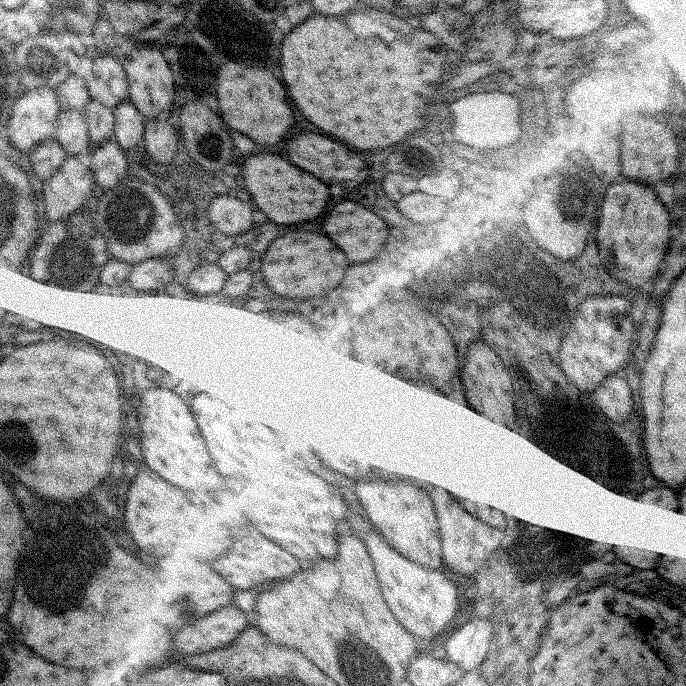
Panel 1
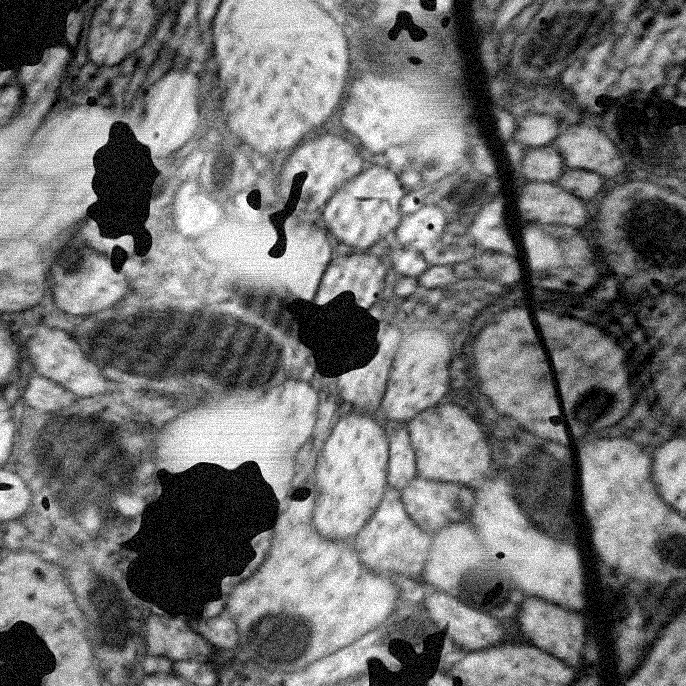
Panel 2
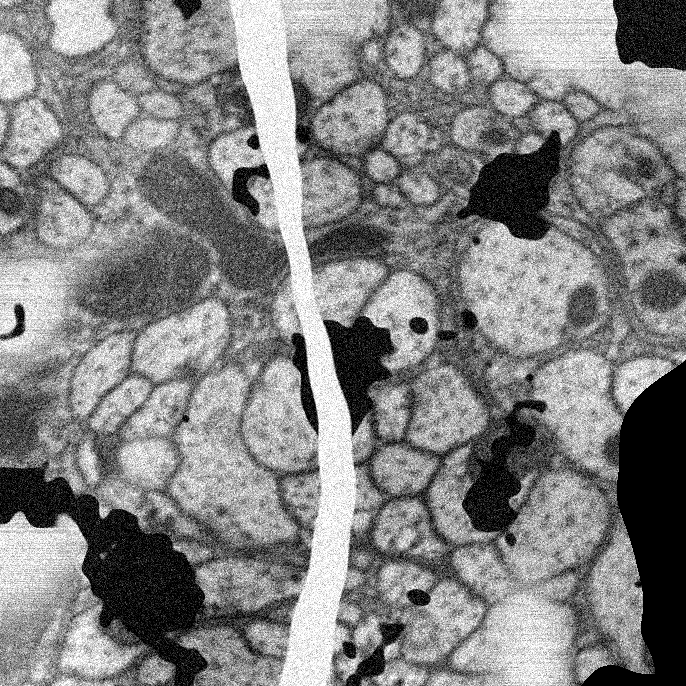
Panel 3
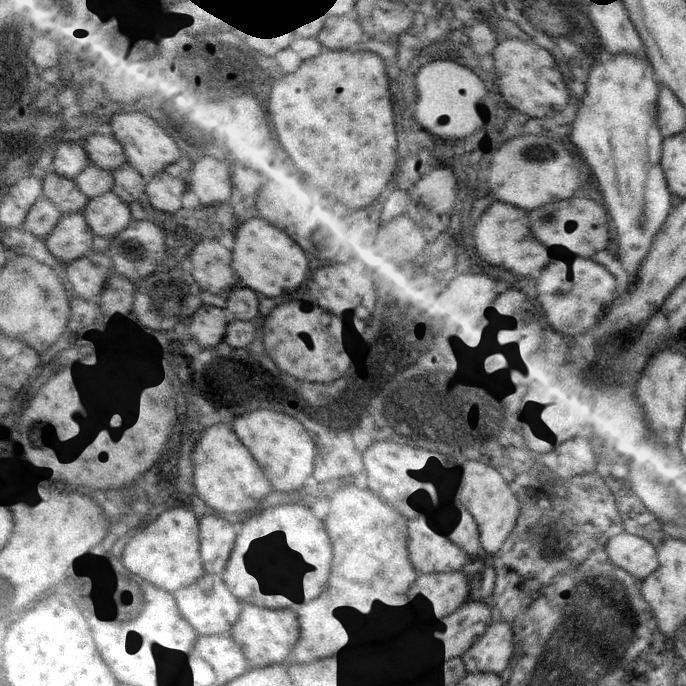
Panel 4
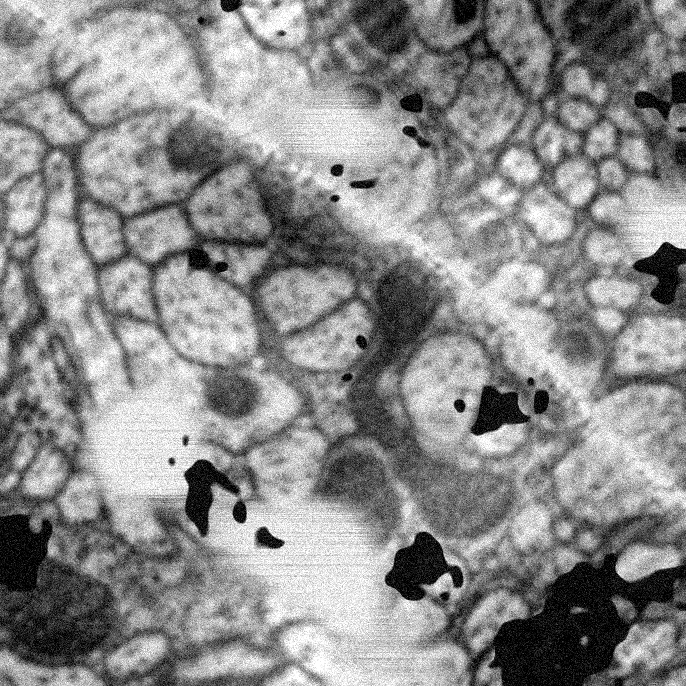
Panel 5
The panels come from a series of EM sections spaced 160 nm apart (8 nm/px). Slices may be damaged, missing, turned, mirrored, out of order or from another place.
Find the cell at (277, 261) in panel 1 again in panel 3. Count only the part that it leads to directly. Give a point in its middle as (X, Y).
(310, 193)

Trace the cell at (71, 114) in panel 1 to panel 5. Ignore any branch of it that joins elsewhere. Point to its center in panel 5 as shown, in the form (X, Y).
(602, 140)

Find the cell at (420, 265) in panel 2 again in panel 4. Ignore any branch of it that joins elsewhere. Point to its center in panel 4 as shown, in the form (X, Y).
(243, 303)

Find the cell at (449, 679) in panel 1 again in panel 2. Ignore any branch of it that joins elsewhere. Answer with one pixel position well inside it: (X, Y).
(220, 633)

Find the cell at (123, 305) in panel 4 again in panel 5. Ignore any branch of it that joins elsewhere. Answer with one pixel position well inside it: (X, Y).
(496, 192)

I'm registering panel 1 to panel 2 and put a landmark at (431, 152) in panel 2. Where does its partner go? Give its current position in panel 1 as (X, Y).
(214, 127)

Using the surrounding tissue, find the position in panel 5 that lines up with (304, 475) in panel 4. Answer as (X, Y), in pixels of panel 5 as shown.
(297, 360)

